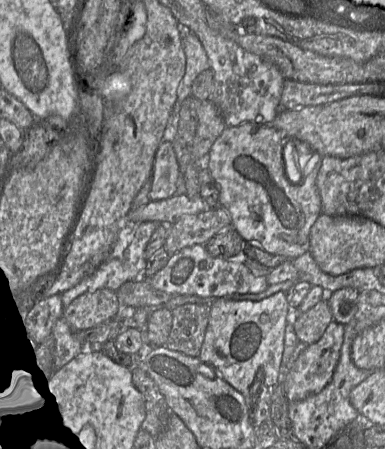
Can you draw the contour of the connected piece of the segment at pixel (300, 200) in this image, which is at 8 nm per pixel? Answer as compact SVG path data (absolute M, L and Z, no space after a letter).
M244 122L237 126L226 126L220 136L214 141L207 157L207 168L211 173L211 176L215 180L219 188L219 206L223 207L228 211L231 216L231 227L237 231L240 236L249 242L255 242L260 245L266 252L270 254L276 254L285 257L286 259L293 260L298 256L309 251L310 245L310 230L318 216L322 213L321 211L321 198L316 185L316 177L318 170L320 168L321 161L316 161L312 154L302 154L304 156L304 161L300 162L302 166L301 181L298 183L293 183L289 180L289 173L287 170L287 159L293 161L295 158L303 158L299 154L293 152L293 147L288 144L291 138L282 130L277 129L272 125L255 124L251 122Z

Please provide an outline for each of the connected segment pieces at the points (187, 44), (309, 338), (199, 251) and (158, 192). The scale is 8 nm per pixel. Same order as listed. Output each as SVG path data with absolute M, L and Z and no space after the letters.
M181 27L181 41L186 57L186 65L184 76L178 86L176 102L183 102L190 97L194 79L202 71L210 68L206 51L197 36Z
M326 299L319 301L309 310L300 312L293 324L297 338L305 345L317 342L333 321Z
M202 244L189 246L172 254L165 267L144 280L153 288L171 295L197 295L205 298L256 294L269 286L265 276L254 275L242 260L212 256Z
M171 141L158 146L151 175L150 201L163 200L176 193L179 165Z

